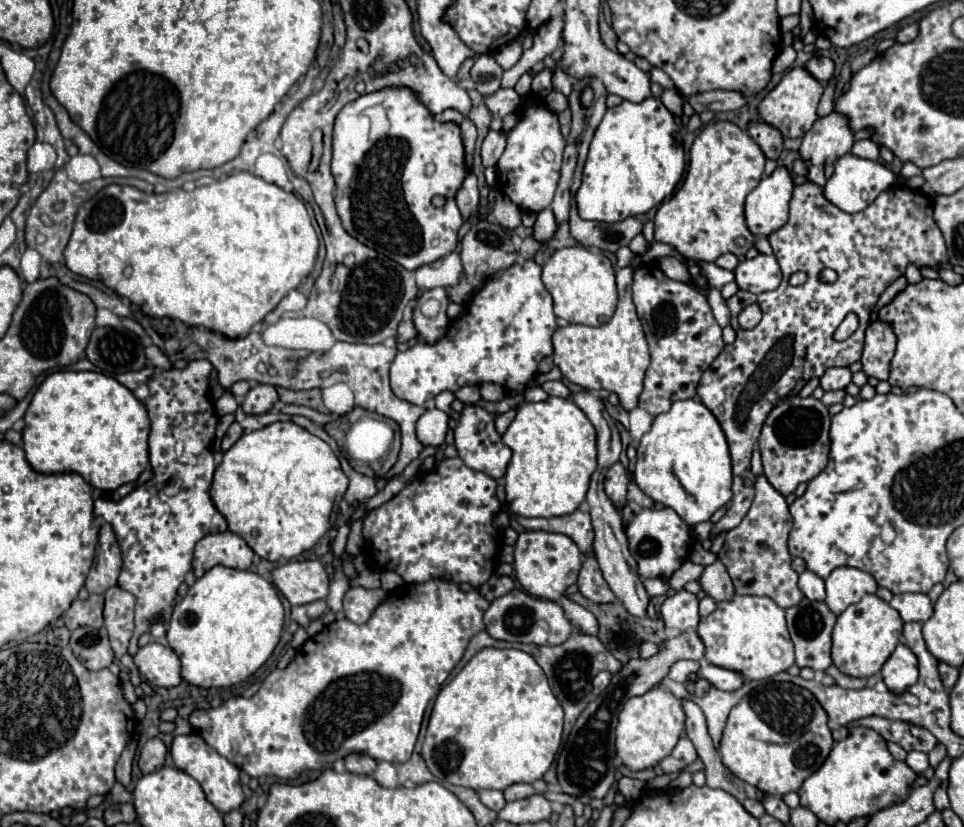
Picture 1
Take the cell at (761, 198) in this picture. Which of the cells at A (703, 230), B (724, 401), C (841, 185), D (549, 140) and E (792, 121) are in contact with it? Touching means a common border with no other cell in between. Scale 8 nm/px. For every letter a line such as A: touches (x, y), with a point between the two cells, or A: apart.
A: touches (744, 207)
B: touches (788, 214)
C: apart
D: apart
E: apart

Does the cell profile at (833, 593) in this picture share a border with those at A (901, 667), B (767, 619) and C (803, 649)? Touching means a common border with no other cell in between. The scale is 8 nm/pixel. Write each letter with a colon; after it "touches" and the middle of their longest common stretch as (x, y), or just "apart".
A: apart
B: apart
C: touches (829, 608)

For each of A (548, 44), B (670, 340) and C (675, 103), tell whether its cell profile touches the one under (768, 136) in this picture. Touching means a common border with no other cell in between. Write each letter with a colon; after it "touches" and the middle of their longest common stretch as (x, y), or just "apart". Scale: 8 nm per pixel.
A: apart
B: apart
C: apart

